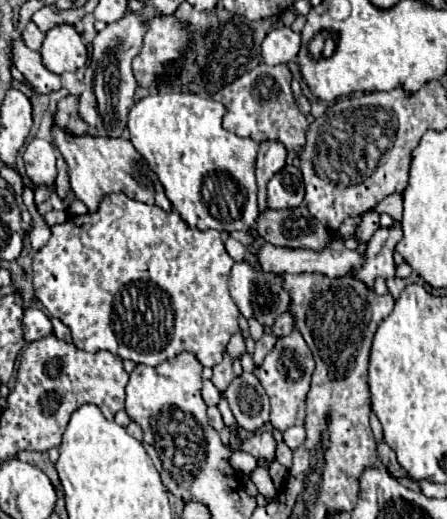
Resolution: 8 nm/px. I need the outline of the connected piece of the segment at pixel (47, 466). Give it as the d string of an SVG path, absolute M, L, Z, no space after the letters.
M25 450L25 452L19 452L17 458L19 458L21 462L27 462L27 464L31 464L31 466L43 470L43 472L49 476L49 480L53 482L53 486L59 488L59 482L57 482L57 470L55 470L53 462L49 460L49 456L47 456L45 452L27 452L27 450Z

